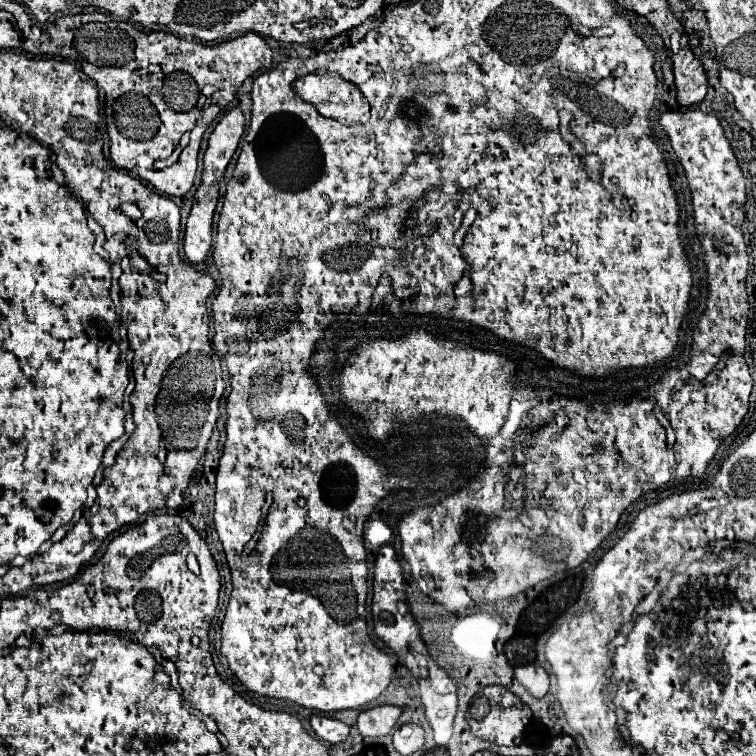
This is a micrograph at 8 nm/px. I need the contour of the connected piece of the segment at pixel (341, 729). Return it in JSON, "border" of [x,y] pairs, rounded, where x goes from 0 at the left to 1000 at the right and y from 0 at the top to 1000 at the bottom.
{"border":[[[411,947],[411,960],[422,976],[438,984],[448,984],[462,974],[462,960],[451,952],[433,950],[433,947]]]}

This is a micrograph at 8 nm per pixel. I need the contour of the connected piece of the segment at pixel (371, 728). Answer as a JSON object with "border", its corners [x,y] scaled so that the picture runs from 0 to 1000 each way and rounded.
{"border":[[[517,931],[496,934],[475,944],[472,963],[480,974],[509,974],[520,966],[528,947],[530,947],[528,934],[517,934]]]}

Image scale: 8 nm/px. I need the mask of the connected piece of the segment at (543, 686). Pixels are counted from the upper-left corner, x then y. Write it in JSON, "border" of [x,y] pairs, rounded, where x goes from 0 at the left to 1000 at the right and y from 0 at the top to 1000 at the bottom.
{"border":[[[694,878],[681,884],[681,897],[708,921],[718,923],[726,913],[726,892],[713,878]]]}

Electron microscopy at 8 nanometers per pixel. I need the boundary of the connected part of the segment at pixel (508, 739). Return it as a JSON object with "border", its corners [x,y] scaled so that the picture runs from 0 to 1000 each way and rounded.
{"border":[[[644,907],[636,918],[647,926],[649,942],[639,952],[623,955],[626,971],[663,987],[687,987],[705,947],[702,939],[665,907]]]}

